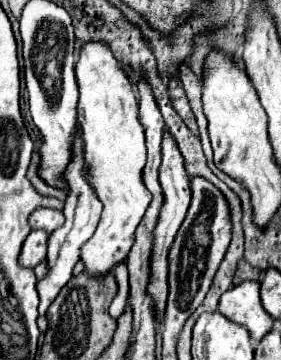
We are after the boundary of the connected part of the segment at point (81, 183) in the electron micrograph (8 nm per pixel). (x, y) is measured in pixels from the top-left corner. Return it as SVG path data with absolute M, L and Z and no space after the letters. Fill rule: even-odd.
M78 126L76 140L72 144L72 164L68 164L68 172L64 172L66 180L68 180L68 188L70 188L66 206L64 206L66 222L62 228L58 228L48 238L48 276L44 276L44 280L38 280L38 284L36 284L38 294L40 294L40 316L46 314L48 306L58 296L62 286L72 278L72 270L74 270L76 262L80 260L80 248L96 230L100 212L102 212L102 204L100 204L100 200L96 200L96 192L92 192L92 186L88 184L88 180L84 180L84 148L82 146L84 146L84 142L80 136L80 126Z

